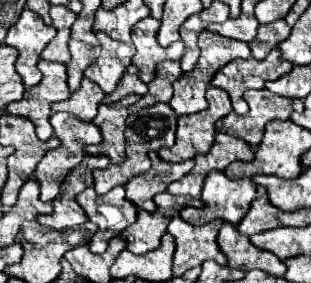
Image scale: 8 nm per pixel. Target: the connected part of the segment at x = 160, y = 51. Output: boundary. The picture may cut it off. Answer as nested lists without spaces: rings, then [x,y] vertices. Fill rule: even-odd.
[[[152,16],[140,20],[132,30],[132,42],[136,46],[136,54],[132,56],[132,64],[140,70],[142,82],[152,82],[156,74],[156,64],[164,60],[180,60],[184,54],[182,40],[174,42],[168,48],[162,48],[156,42],[156,34],[160,28],[160,20],[154,20]]]

